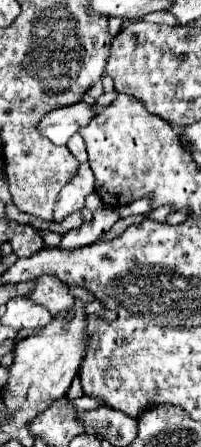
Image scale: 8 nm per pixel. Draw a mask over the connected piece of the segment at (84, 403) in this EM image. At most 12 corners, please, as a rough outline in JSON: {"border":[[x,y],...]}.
{"border":[[88,396],[72,403],[77,410],[92,410],[105,405]]}

